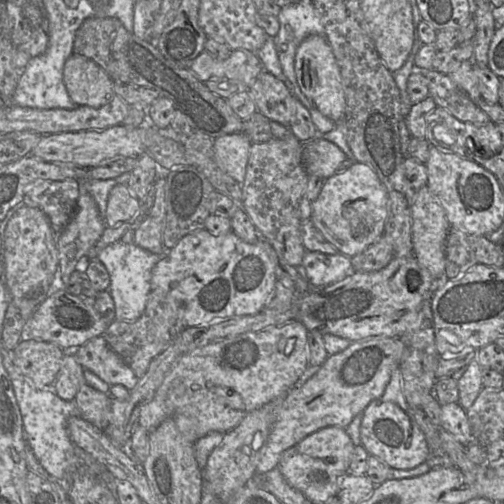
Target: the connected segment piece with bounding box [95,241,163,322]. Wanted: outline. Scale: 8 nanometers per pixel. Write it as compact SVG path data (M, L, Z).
M115 242L102 249L96 256L110 276L108 292L115 305L115 319L122 322L136 321L145 311L151 291L151 275L163 255L151 253L136 244Z

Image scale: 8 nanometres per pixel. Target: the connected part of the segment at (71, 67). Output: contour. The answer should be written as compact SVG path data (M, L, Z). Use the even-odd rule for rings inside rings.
M71 55L64 65L63 81L71 100L78 106L99 108L115 94L115 81L94 61Z

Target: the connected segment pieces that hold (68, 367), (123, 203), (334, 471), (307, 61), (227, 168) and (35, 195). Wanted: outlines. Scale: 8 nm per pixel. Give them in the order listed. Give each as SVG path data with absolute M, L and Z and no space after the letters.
M65 354L52 390L61 399L74 401L79 389L86 384L84 370L73 355Z
M125 184L115 186L109 194L107 202L105 224L115 227L133 218L140 210L140 201L133 196Z
M325 427L287 449L280 458L278 469L287 483L300 491L309 503L322 503L337 492L340 479L348 474L354 448L355 445L345 429Z
M312 35L300 43L295 54L294 71L298 87L316 108L332 121L341 121L346 109L343 81L332 48L324 36Z
M243 133L224 135L214 139L214 161L223 172L240 184L245 178L251 144Z
M36 180L25 187L23 204L33 205L47 216L55 234L72 219L81 194L81 180Z

